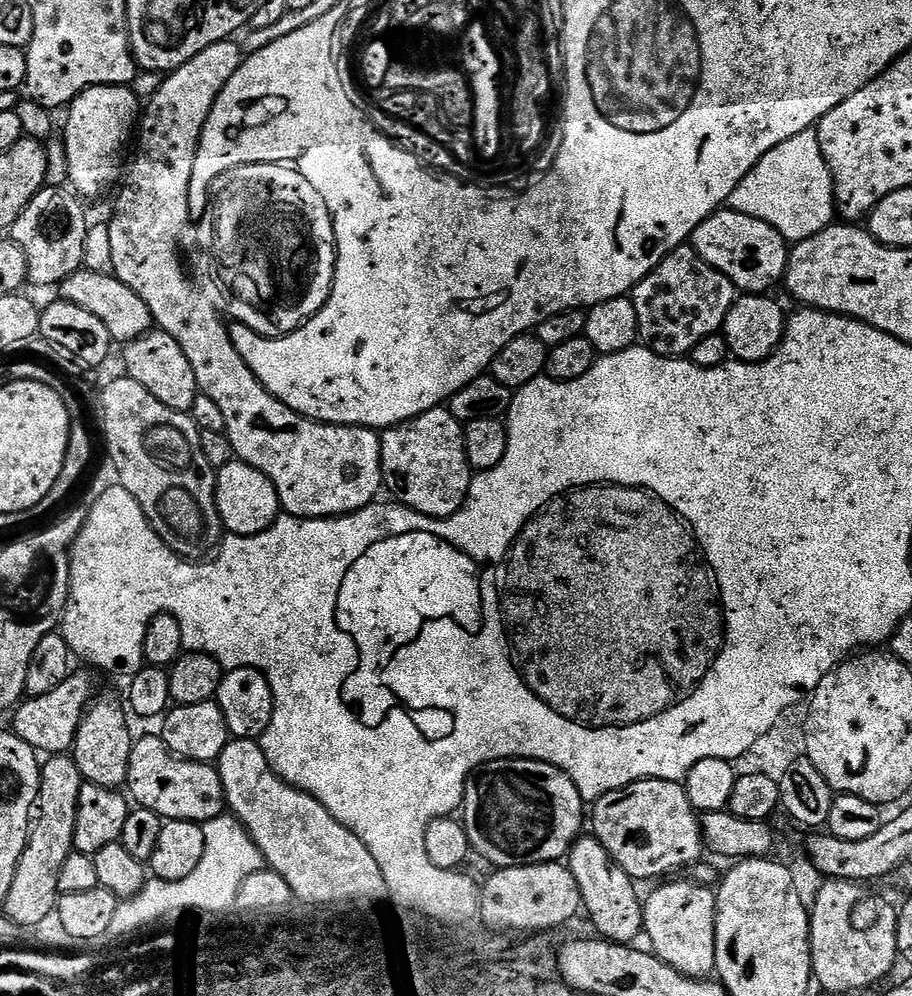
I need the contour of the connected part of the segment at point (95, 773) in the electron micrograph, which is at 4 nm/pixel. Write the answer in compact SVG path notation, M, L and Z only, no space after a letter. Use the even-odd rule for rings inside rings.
M98 700L85 711L80 729L76 731L76 743L72 745L70 755L87 783L120 790L128 782L134 735L132 736L131 730L128 729L129 717L122 704L120 709L120 704L116 700Z

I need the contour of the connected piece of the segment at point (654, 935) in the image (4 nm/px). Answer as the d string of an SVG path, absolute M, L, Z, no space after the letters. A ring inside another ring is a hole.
M689 882L689 884L664 884L661 888L653 890L649 896L643 901L644 905L644 930L643 935L648 936L648 940L651 951L660 959L662 962L666 962L666 966L672 966L674 970L678 970L678 974L683 976L689 976L695 980L706 980L709 979L715 973L716 970L716 893L711 887L703 884L697 884L695 882Z

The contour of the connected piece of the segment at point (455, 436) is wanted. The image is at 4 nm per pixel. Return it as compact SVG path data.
M441 406L426 410L426 414L418 414L412 420L383 429L380 437L380 461L384 475L383 487L387 491L389 488L392 491L391 499L405 508L412 508L434 520L446 520L468 501L474 473L466 458L464 425L458 418L454 418L451 407Z

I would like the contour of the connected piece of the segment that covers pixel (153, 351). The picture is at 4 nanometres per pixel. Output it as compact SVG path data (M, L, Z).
M153 330L136 340L130 341L123 349L124 368L127 379L138 382L138 386L146 386L162 406L170 406L170 410L191 413L197 396L201 395L198 378L194 378L194 370L186 354L182 354L182 346L170 338L170 334Z

